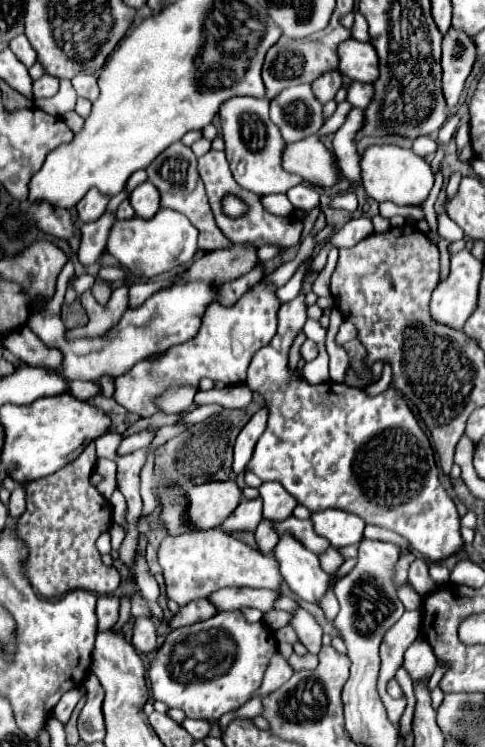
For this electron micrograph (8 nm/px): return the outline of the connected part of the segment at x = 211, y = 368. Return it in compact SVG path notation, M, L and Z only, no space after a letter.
M256 283L254 287L250 287L230 307L212 303L206 309L202 327L192 341L186 341L178 347L172 347L160 353L152 361L150 359L140 361L128 373L116 377L114 379L114 401L122 405L124 409L128 409L130 413L136 413L140 417L152 417L154 413L160 411L156 405L156 399L168 387L190 385L198 389L198 383L204 377L210 377L226 385L244 383L246 369L250 365L252 355L258 349L266 347L276 335L278 309L280 309L280 301L276 297L276 287L264 285L264 283Z

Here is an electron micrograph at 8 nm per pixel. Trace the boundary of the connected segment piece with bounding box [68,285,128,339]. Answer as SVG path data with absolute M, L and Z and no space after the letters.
M126 285L116 287L105 307L97 303L91 295L91 290L84 292L80 301L86 313L88 313L88 325L68 331L68 339L98 337L98 335L104 335L112 325L116 325L118 319L122 317L122 313L126 311L126 307L128 307L128 287Z

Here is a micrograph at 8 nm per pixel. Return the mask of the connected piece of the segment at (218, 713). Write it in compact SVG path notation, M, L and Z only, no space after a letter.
M220 611L206 621L174 629L166 637L148 665L150 689L156 701L182 709L186 717L218 723L224 713L250 701L274 653L276 639L268 625L248 623L240 611Z

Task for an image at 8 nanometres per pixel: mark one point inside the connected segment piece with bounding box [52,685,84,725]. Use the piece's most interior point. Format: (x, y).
(62, 711)

